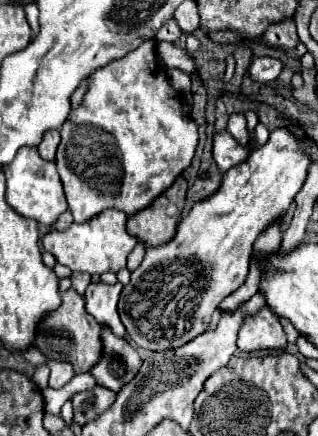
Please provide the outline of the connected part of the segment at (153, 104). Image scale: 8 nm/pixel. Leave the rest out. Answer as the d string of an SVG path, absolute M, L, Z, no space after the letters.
M154 40L144 42L132 50L124 60L114 60L108 68L96 70L88 78L88 92L80 108L70 112L70 124L62 126L62 142L56 154L58 174L64 184L68 208L74 214L74 222L86 222L102 210L114 208L128 216L148 208L154 198L164 194L174 180L190 166L198 146L198 126L182 108L182 98L168 84L166 70L158 64L154 52Z

